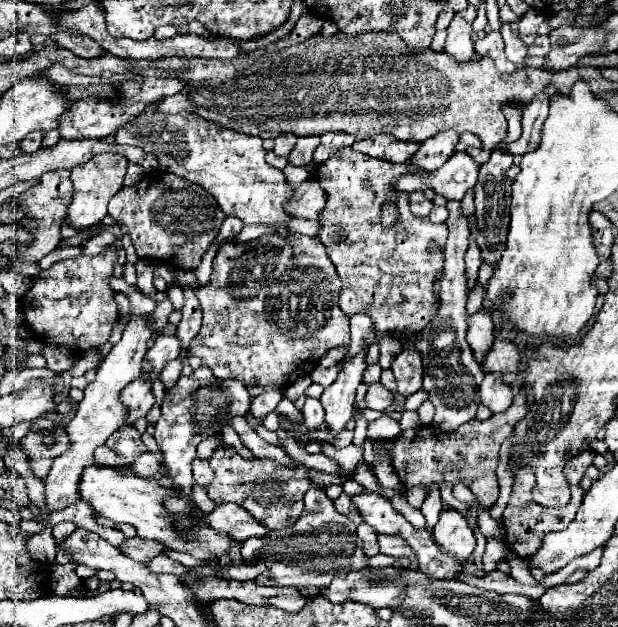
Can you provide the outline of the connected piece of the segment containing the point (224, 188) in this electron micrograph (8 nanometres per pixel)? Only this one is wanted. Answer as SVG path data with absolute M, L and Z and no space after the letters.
M158 102L148 104L132 122L126 122L122 128L118 128L114 132L114 138L116 138L116 144L140 146L140 148L144 148L144 152L154 154L160 162L162 172L172 172L172 174L182 176L184 180L190 180L190 182L202 186L204 190L208 190L218 200L218 204L226 216L236 216L244 224L254 224L254 222L276 224L278 236L290 234L286 230L286 222L290 220L290 216L284 212L282 206L284 206L284 200L288 200L288 196L292 196L292 186L284 180L284 174L278 168L266 164L266 160L264 160L266 152L262 148L262 138L224 128L216 122L200 118L198 114L190 114L190 116L160 114Z

